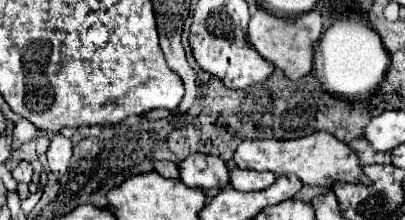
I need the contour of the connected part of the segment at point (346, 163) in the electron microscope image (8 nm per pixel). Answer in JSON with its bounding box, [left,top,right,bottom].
[233,131,371,187]

